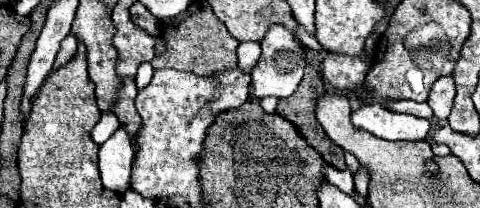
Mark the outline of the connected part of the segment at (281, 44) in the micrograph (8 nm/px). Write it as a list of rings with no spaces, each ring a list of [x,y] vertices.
[[[271,26],[271,30],[261,40],[261,48],[263,48],[261,58],[251,72],[251,88],[253,88],[251,100],[261,102],[265,96],[277,96],[277,98],[291,96],[297,90],[297,86],[303,78],[303,70],[307,66],[303,48],[295,40],[295,36],[289,30],[285,30],[283,26]]]

